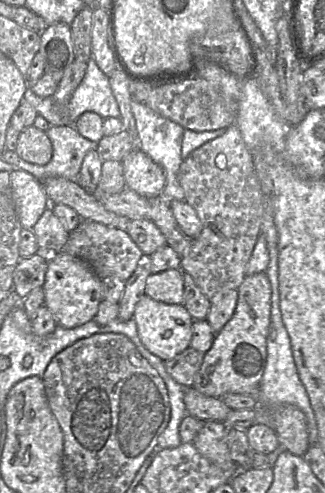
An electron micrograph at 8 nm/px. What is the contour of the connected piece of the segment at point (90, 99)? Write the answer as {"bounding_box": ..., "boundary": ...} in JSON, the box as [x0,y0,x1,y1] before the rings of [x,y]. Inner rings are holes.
{"bounding_box":[22,57,121,126],"boundary":[[[90,57],[88,60],[85,76],[72,94],[65,113],[57,113],[55,111],[53,95],[45,98],[39,97],[32,91],[30,87],[27,88],[22,100],[25,100],[32,105],[37,113],[45,117],[53,126],[74,126],[78,118],[87,111],[95,112],[103,119],[110,117],[118,118],[121,116],[117,100],[109,83],[109,77],[102,72],[93,57]]]}

